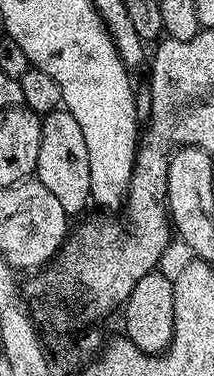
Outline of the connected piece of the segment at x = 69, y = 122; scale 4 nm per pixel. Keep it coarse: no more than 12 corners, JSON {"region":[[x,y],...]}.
{"region":[[72,113],[42,116],[37,182],[68,217],[90,198],[88,145]]}

